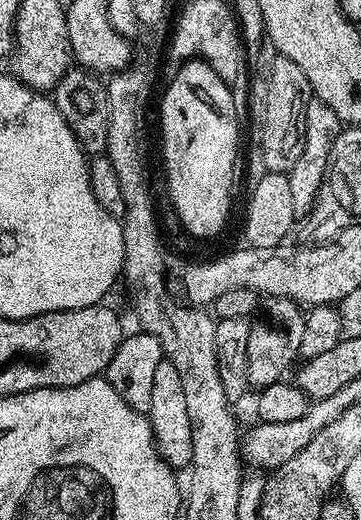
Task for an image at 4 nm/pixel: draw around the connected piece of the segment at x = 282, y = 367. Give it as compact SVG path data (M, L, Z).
M269 296L260 303L251 320L247 351L249 358L247 382L252 389L265 389L284 379L288 375L287 371L288 373L292 371L293 365L300 359L301 338L305 335L306 321L304 309L294 300L286 300L281 296Z

